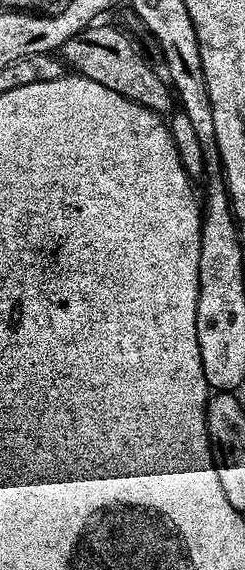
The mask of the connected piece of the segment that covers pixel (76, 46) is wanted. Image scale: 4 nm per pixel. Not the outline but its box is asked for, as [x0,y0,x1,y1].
[62,25,174,116]

